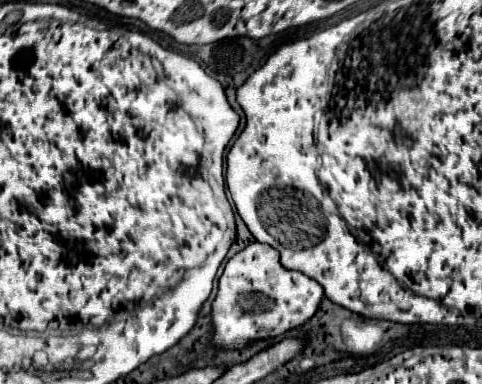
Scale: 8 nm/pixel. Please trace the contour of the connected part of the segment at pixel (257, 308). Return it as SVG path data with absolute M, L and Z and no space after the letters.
M252 242L228 260L220 276L218 296L212 302L212 324L216 328L214 342L220 348L224 348L224 344L228 348L242 348L252 340L276 338L310 320L322 296L324 290L316 280L280 264L276 248Z

